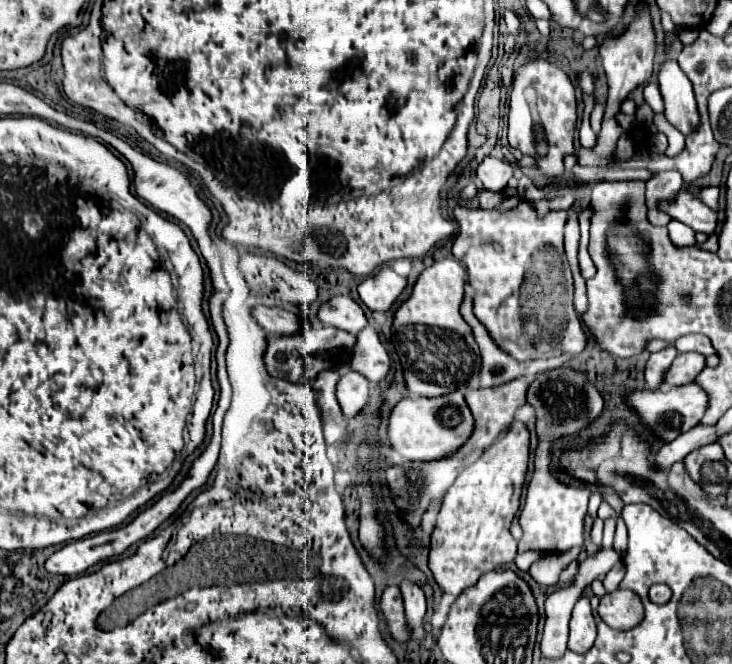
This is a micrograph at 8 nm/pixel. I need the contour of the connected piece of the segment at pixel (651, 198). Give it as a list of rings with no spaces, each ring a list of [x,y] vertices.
[[[677,171],[657,172],[646,183],[646,205],[648,205],[648,221],[652,225],[668,225],[668,217],[658,209],[658,201],[672,199],[682,191],[683,179]]]

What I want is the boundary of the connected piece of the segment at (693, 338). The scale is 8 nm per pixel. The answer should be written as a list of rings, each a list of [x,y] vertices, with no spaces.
[[[688,334],[680,337],[676,343],[678,351],[698,351],[702,355],[714,355],[716,350],[712,346],[711,341],[702,334]]]

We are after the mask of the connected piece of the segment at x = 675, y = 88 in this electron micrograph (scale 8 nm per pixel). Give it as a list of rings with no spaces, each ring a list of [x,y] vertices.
[[[666,61],[658,73],[660,91],[664,97],[666,119],[684,135],[690,135],[700,125],[696,99],[688,77],[682,73],[676,61]]]

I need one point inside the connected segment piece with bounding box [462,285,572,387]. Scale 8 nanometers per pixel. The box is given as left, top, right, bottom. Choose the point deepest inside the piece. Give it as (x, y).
(498, 367)

